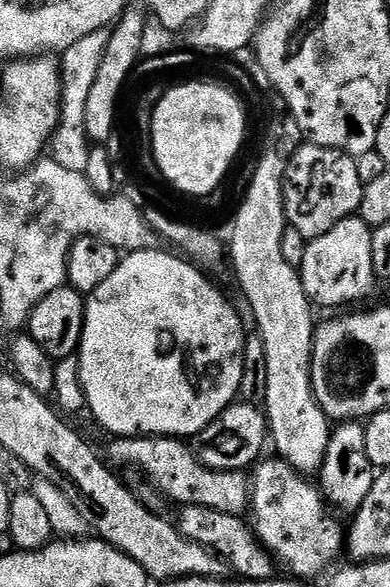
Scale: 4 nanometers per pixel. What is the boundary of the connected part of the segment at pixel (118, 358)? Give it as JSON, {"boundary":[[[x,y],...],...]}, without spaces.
{"boundary":[[[148,249],[133,251],[120,258],[117,269],[97,289],[86,296],[85,325],[83,336],[79,342],[77,358],[81,385],[87,398],[86,410],[108,431],[111,437],[138,437],[140,435],[169,435],[172,437],[198,436],[205,425],[215,420],[225,408],[236,402],[241,385],[241,369],[243,368],[243,319],[235,312],[235,307],[210,283],[208,276],[200,268],[186,258],[172,253],[170,250]]]}

